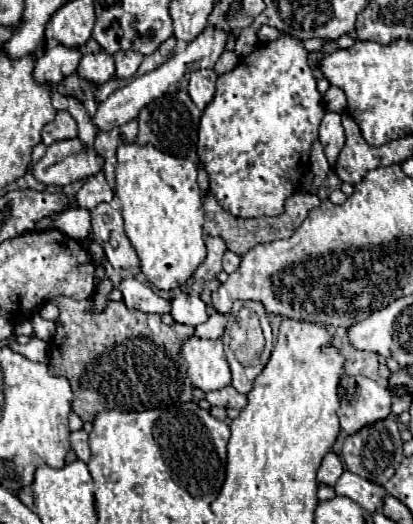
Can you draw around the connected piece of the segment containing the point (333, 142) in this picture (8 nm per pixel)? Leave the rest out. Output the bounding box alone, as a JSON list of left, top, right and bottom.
[319,112,345,174]

